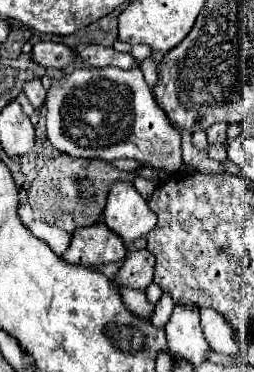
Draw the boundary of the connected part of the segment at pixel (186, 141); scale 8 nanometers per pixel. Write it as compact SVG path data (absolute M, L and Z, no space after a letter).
M182 130L181 139L182 158L185 160L185 164L197 168L197 170L203 172L203 174L221 174L221 172L223 172L221 162L215 162L215 160L211 160L207 154L199 152L197 148L193 148L192 135L189 131Z

